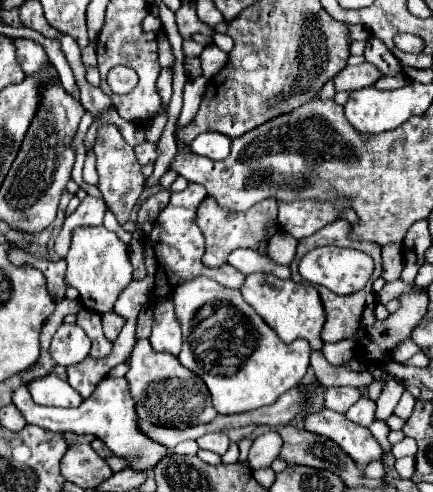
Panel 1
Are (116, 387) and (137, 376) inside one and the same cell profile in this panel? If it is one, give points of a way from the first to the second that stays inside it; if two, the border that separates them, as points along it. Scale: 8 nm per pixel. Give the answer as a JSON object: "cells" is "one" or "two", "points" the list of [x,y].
{"cells":"two","points":[[125,377],[129,385],[131,396],[134,400],[134,407],[138,421]]}

